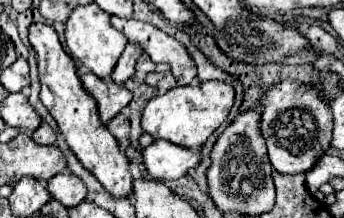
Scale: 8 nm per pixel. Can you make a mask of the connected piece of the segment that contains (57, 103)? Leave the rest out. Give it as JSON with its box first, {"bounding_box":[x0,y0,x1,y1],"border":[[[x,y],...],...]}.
{"bounding_box":[28,22,132,198],"border":[[[36,22],[36,24],[30,24],[28,36],[30,36],[32,48],[38,54],[36,60],[38,60],[38,72],[40,72],[40,82],[42,82],[40,98],[42,98],[44,106],[50,110],[50,114],[56,118],[58,128],[64,134],[68,146],[74,150],[74,154],[84,164],[84,168],[90,170],[108,192],[112,192],[116,198],[130,196],[132,176],[130,176],[130,168],[128,168],[128,158],[120,150],[118,140],[102,124],[100,114],[96,110],[96,100],[92,98],[92,94],[88,94],[84,90],[82,80],[76,70],[76,64],[64,52],[56,30],[50,24]]]}

